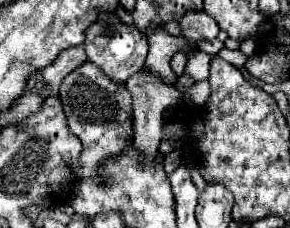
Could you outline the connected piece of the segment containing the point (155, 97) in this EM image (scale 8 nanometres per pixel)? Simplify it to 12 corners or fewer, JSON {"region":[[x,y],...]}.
{"region":[[140,70],[132,94],[134,146],[154,160],[162,112],[180,92]]}

